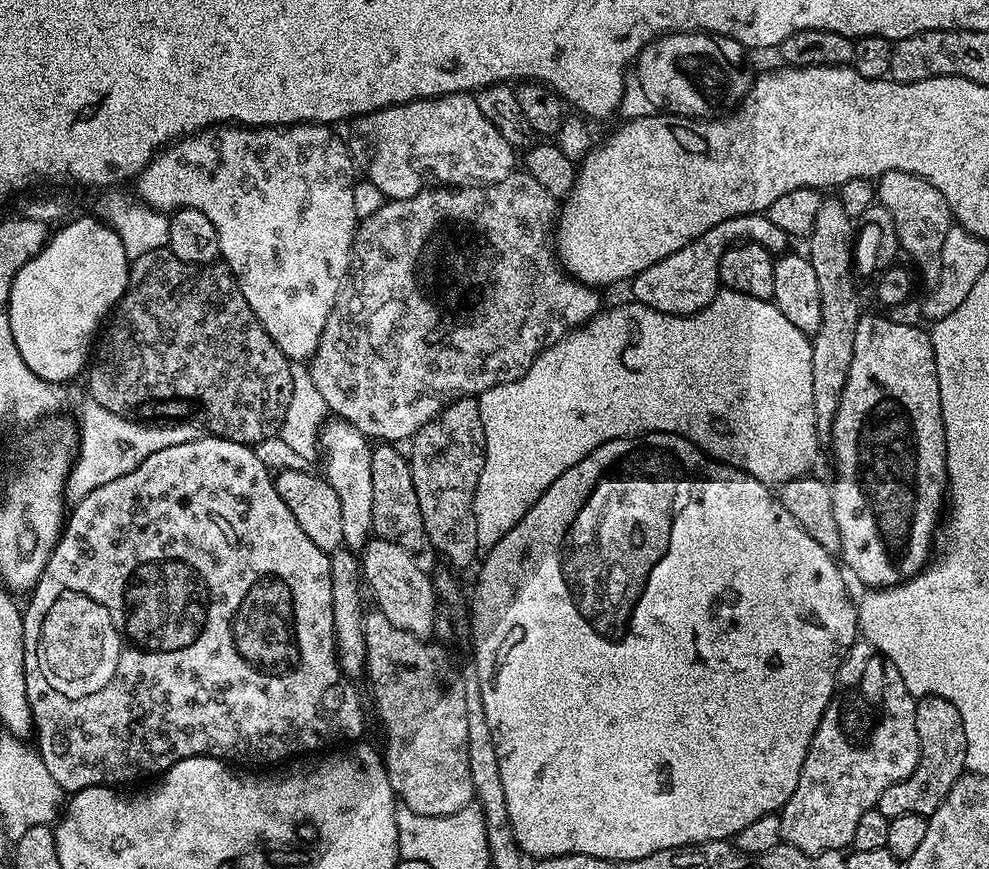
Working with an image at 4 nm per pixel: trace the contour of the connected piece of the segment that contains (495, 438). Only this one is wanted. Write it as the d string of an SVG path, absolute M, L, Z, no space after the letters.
M721 287L715 298L700 312L690 316L670 316L647 308L645 304L629 302L617 308L605 307L596 313L586 324L573 328L557 344L545 348L537 356L536 361L514 382L506 382L480 393L478 403L480 417L484 427L484 465L476 479L472 509L476 512L478 522L478 542L480 548L487 550L497 544L519 520L538 502L544 491L540 489L540 472L536 472L536 424L532 424L532 416L552 416L552 477L558 479L570 466L582 462L600 444L617 440L623 436L635 436L645 432L673 432L683 436L713 460L723 460L733 468L741 468L769 486L783 486L787 480L796 480L813 471L812 463L816 460L816 403L814 402L814 374L812 373L812 341L809 333L798 330L782 310L772 300L754 298L750 294L742 294L733 288Z

